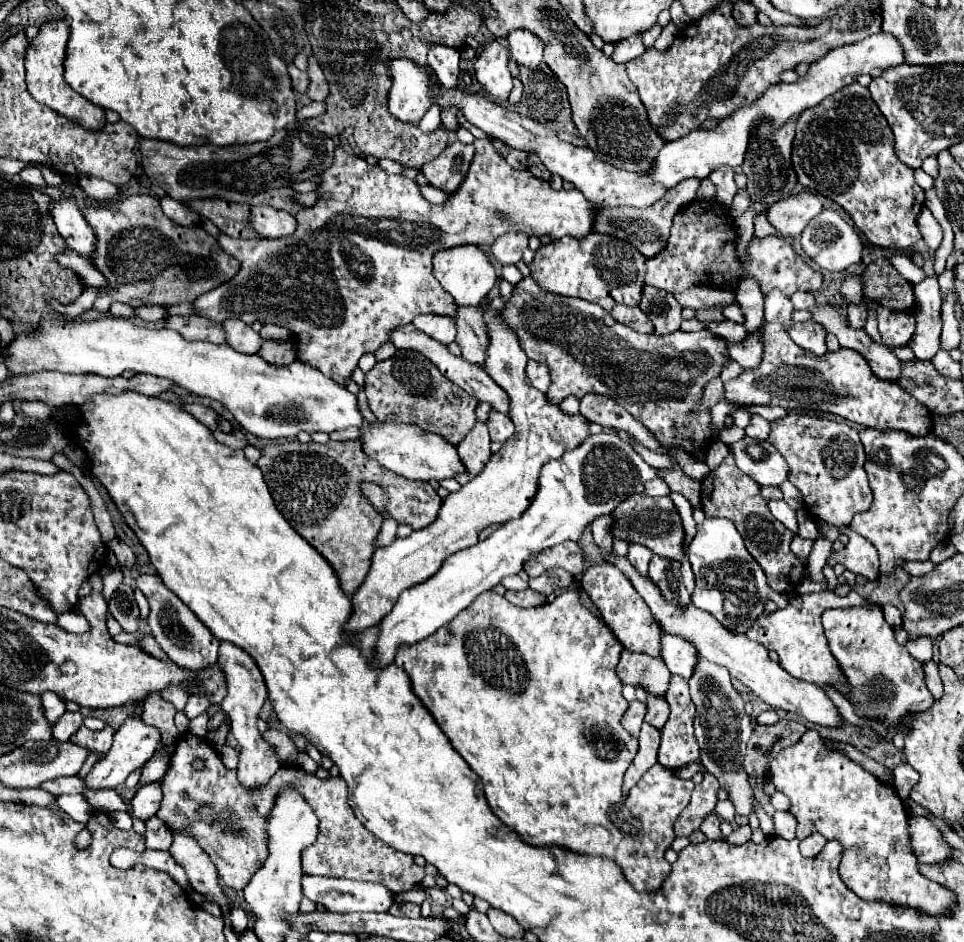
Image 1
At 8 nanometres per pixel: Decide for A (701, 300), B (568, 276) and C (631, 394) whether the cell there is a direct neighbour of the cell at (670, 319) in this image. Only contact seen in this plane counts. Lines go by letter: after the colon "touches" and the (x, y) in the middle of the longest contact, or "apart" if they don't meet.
A: touches (677, 300)
B: touches (641, 295)
C: touches (665, 335)

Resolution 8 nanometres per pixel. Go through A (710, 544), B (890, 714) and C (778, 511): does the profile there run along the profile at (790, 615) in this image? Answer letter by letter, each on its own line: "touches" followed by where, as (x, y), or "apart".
A: touches (754, 623)
B: touches (828, 643)
C: apart

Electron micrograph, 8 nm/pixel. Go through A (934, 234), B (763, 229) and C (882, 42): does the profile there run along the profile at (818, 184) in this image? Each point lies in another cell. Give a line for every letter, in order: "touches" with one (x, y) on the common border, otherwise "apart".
A: touches (916, 223)
B: apart
C: touches (828, 97)

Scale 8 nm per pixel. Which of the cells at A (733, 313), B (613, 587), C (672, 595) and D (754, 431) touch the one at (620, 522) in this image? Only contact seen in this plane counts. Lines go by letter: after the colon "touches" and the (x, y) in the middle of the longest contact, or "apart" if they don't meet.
A: apart
B: apart
C: touches (664, 557)
D: apart

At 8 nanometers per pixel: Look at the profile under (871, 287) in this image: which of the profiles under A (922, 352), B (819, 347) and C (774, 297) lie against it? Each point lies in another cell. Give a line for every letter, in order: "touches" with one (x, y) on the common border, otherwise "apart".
A: touches (914, 296)
B: apart
C: apart

